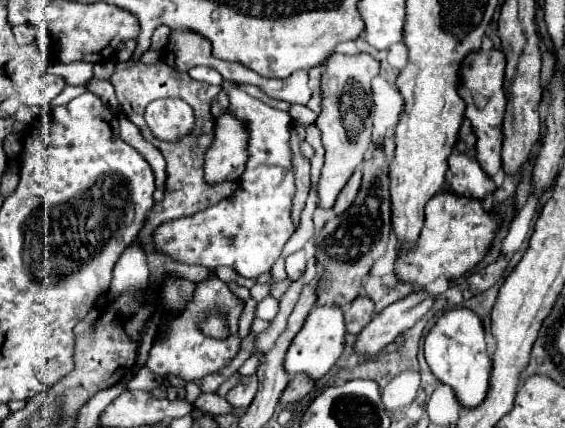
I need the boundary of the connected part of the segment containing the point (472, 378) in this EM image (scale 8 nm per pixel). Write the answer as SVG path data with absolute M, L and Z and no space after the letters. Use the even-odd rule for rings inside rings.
M452 308L438 318L424 340L424 356L428 366L440 382L448 384L456 392L462 406L478 406L488 392L492 360L488 356L484 334L482 320L476 312L470 308Z

